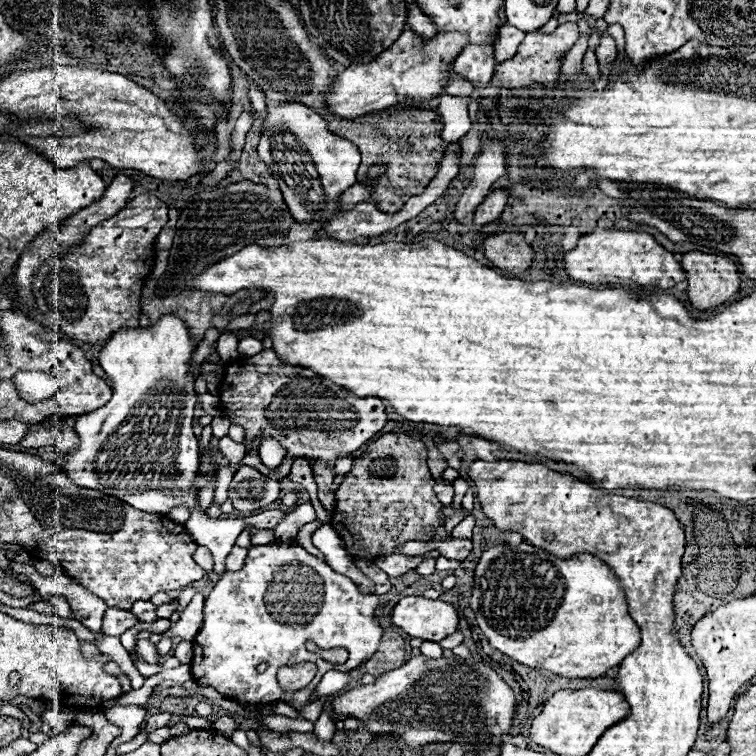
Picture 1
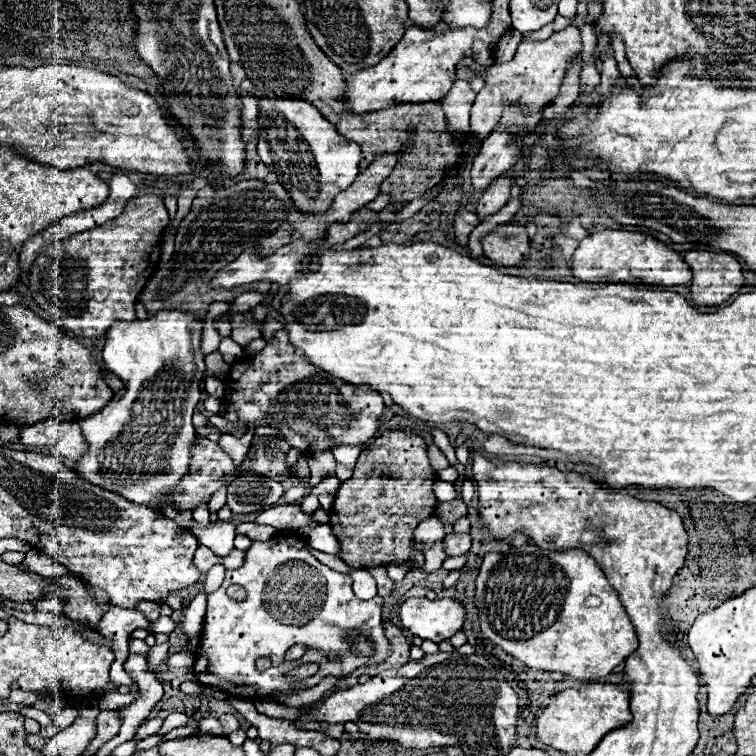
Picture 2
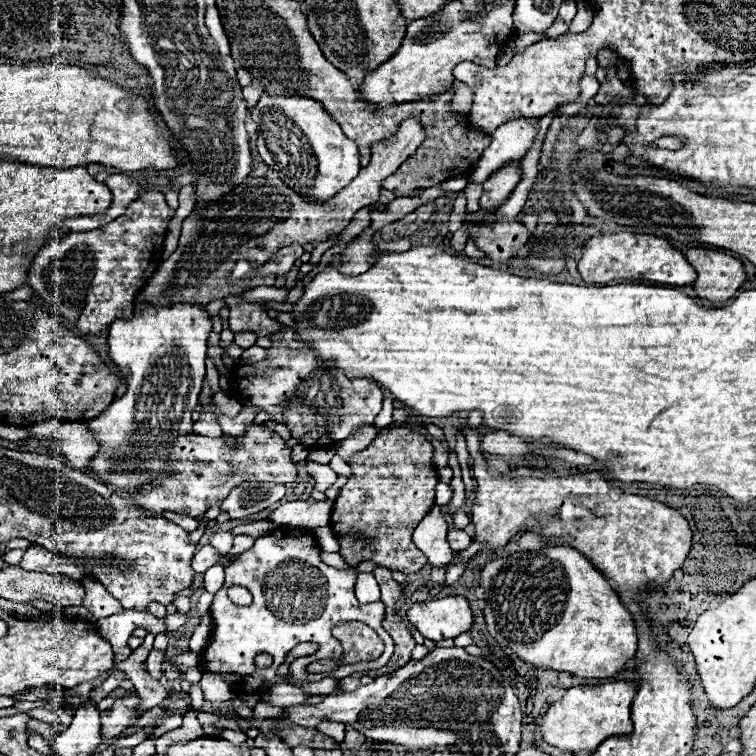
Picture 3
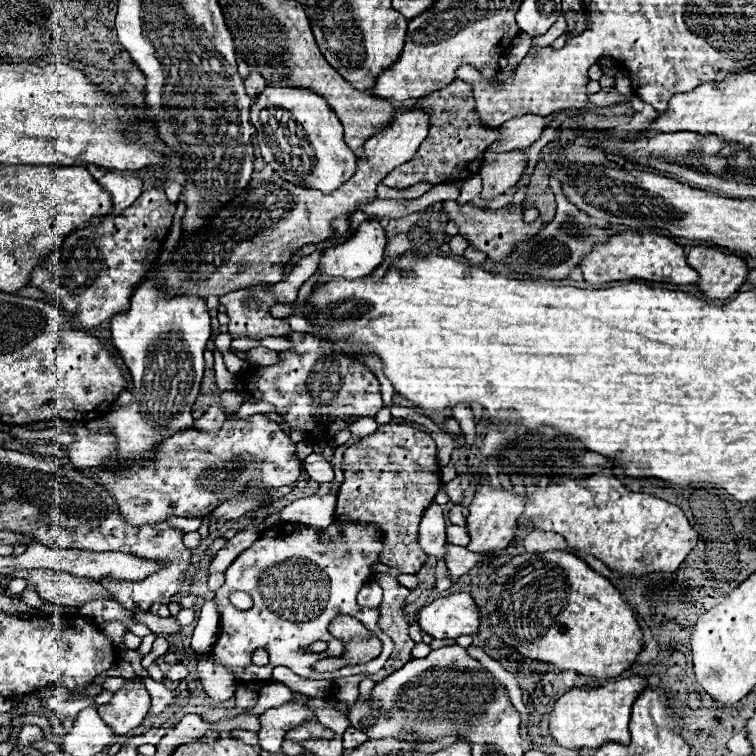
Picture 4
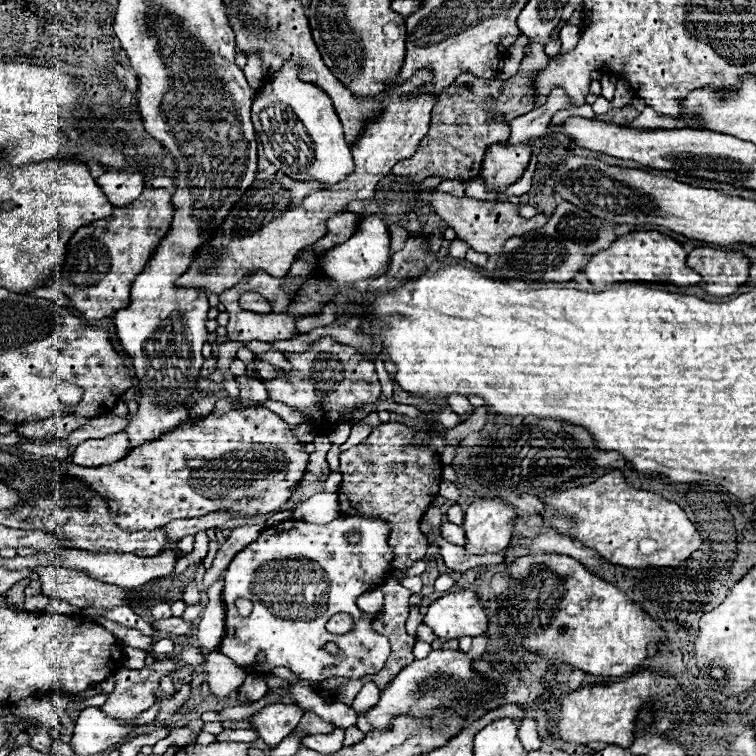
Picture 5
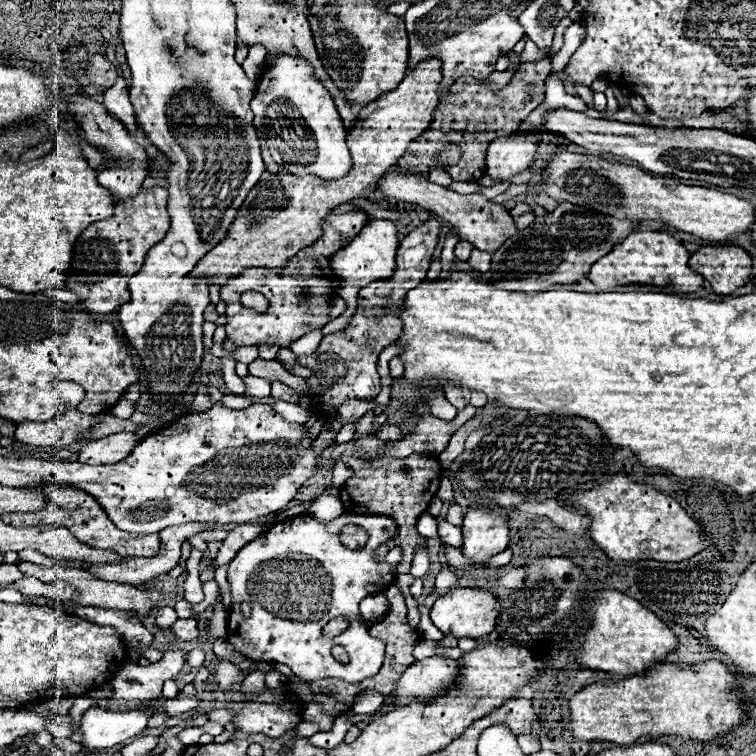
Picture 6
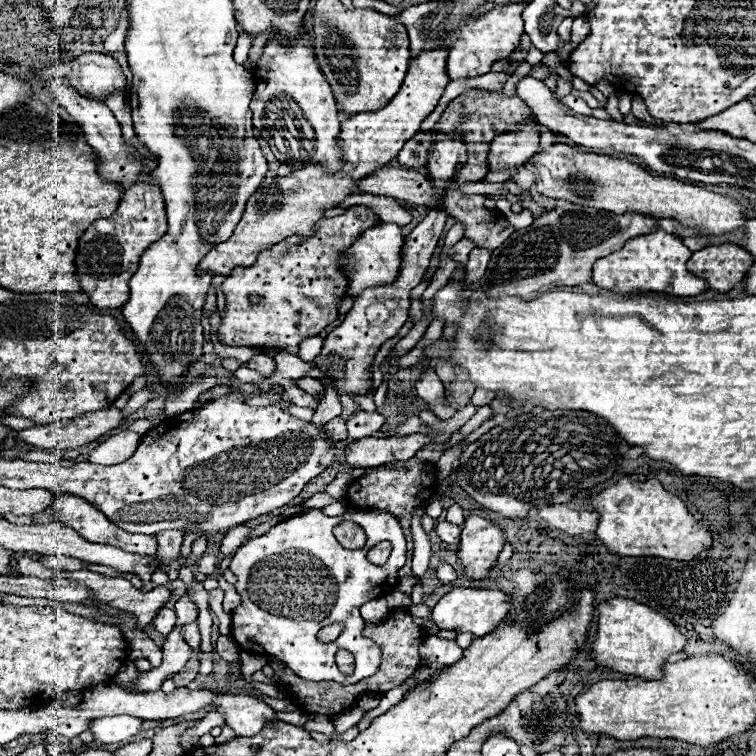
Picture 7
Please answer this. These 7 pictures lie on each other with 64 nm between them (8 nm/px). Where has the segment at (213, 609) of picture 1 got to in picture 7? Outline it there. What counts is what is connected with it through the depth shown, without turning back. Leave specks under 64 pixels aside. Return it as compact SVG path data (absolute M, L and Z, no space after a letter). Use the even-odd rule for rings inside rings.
M304 510L302 514L296 514L276 526L272 526L264 536L248 540L240 550L234 554L230 562L232 574L238 578L234 584L236 592L242 598L242 604L232 610L232 640L238 644L240 650L246 650L250 654L266 654L266 656L276 656L278 660L284 660L284 664L300 678L312 680L312 682L322 682L322 680L334 680L344 686L356 684L368 676L374 676L380 668L382 660L382 650L376 642L370 638L362 636L364 630L364 618L360 616L360 606L368 600L384 596L394 584L398 582L398 570L406 562L406 544L404 544L404 534L400 528L400 522L386 512L346 512L342 516L326 516L320 510ZM352 520L360 524L366 532L366 546L362 550L346 550L338 544L334 538L334 528L340 522ZM378 542L392 542L392 554L384 566L374 566L368 560L368 550L372 550ZM334 622L344 622L344 632L334 640L334 642L314 642L314 636L318 634L320 628L334 624ZM338 648L344 648L354 654L354 672L352 674L342 674L334 662L334 654Z

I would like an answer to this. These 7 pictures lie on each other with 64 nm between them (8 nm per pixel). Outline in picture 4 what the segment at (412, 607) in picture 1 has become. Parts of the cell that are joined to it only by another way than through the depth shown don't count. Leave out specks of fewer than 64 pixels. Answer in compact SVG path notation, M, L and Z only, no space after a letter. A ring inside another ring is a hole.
M450 594L426 604L416 614L420 628L434 640L474 634L480 626L480 614L470 594Z

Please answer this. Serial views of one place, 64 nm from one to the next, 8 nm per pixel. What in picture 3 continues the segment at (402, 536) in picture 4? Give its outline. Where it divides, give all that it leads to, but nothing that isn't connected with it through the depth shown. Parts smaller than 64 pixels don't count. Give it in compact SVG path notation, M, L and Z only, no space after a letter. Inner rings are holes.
M384 428L366 450L354 456L350 466L352 476L330 514L330 528L340 540L340 556L352 566L370 560L404 574L418 572L428 560L412 544L412 532L434 506L438 472L432 470L432 444L408 428Z

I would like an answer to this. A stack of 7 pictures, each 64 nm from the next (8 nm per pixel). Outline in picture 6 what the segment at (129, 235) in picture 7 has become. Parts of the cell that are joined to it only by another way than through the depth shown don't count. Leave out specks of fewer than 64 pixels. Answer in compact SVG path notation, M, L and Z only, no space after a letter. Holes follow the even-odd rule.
M142 188L132 200L116 204L112 218L90 224L78 236L72 250L66 288L80 298L80 304L84 304L86 312L110 314L122 304L130 302L128 280L140 272L148 250L158 244L170 228L170 214L166 210L166 204L166 188Z

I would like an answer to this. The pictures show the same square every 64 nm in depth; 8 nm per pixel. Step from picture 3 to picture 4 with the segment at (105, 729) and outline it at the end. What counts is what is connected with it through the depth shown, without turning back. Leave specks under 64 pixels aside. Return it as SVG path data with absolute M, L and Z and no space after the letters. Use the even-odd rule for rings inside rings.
M128 682L126 688L118 690L108 704L98 708L100 718L118 736L140 726L148 710L150 710L150 694L144 684L134 682Z

